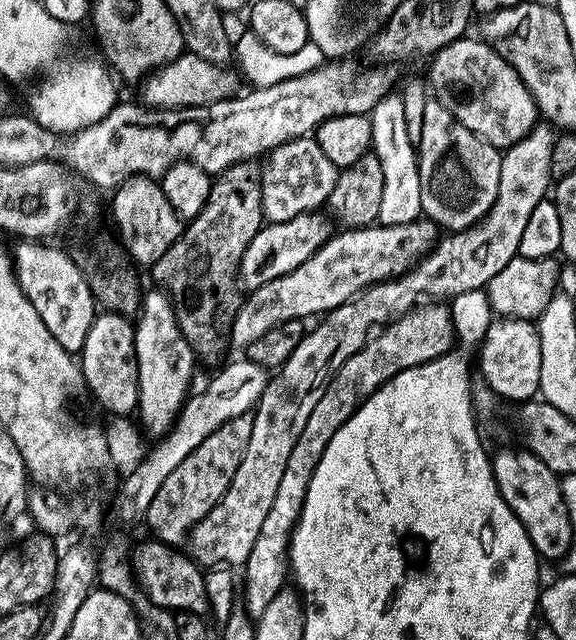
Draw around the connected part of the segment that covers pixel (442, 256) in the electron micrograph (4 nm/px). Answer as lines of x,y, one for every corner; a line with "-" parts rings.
538,123
518,143
501,154
498,196
478,224
443,236
427,256
402,276
372,285
352,301
332,309
311,332
303,334
288,360
269,378
268,385
263,389
252,413
250,443
226,495
189,534
188,549
198,565
206,569
236,569
244,565
261,533
263,520
274,503
275,492
286,471
294,444
298,443
315,404
322,399
342,363
368,341
374,325
387,325
425,299
442,301
466,291
484,289
490,279
519,254
527,220
538,203
547,198
552,187
554,178
550,162
555,138
555,130
549,124

